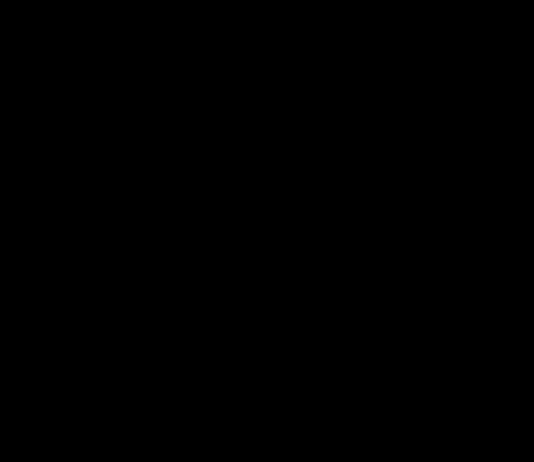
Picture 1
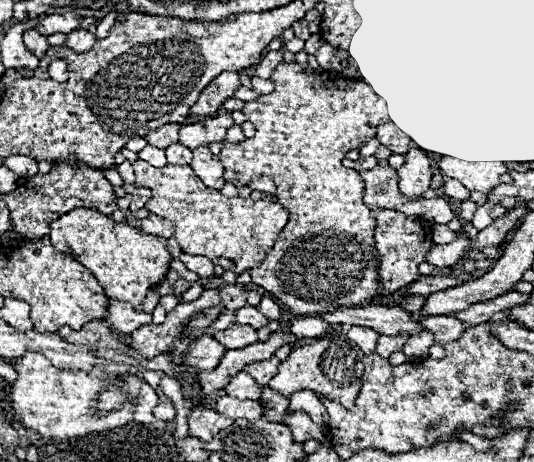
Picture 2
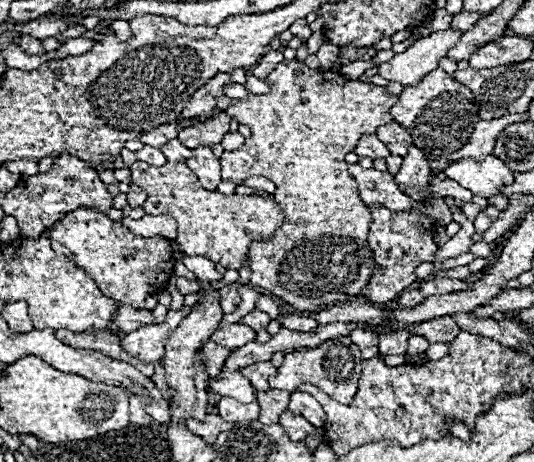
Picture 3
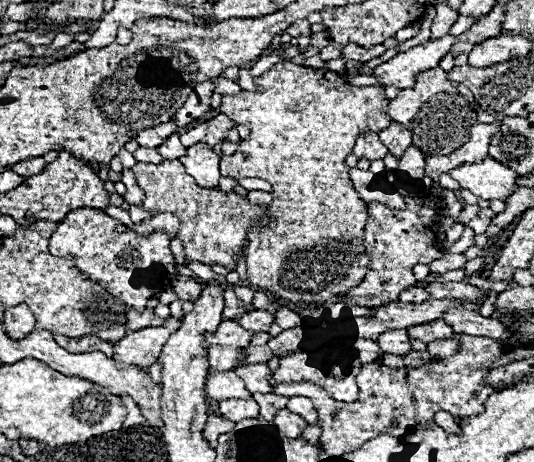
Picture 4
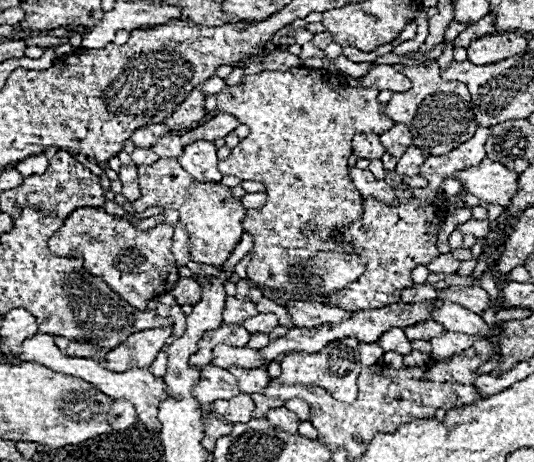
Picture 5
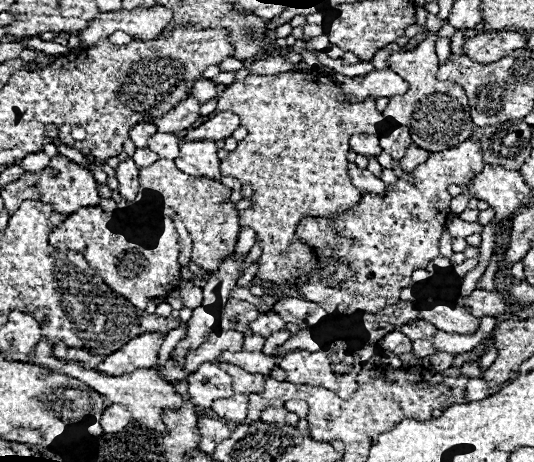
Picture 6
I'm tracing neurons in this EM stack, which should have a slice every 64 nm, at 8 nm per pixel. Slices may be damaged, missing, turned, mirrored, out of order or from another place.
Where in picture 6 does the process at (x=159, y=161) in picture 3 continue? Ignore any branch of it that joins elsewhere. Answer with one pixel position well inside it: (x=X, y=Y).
(x=143, y=158)

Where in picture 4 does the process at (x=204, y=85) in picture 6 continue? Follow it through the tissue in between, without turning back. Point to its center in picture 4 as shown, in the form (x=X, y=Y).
(x=224, y=87)

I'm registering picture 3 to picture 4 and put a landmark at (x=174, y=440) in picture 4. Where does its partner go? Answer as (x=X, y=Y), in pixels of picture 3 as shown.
(x=174, y=440)

